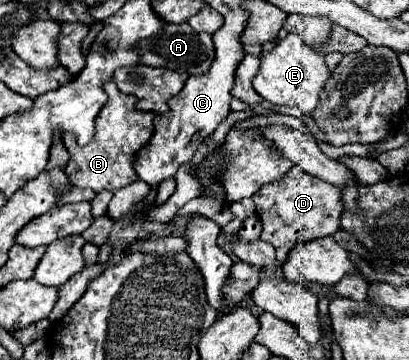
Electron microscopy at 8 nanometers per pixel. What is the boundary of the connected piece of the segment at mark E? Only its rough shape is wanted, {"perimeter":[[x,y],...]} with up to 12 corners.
{"perimeter":[[288,33],[252,83],[276,107],[316,109],[330,79],[322,53]]}

